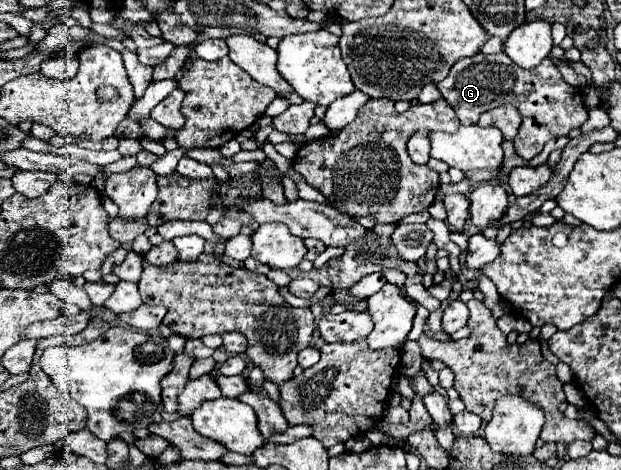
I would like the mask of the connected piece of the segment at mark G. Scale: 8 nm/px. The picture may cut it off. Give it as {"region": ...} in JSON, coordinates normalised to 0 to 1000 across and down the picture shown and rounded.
{"region":[[[770,111],[760,123],[738,128],[728,140],[725,157],[712,174],[705,174],[705,191],[731,230],[747,268],[770,260],[770,247],[795,226],[828,226],[841,247],[841,302],[834,302],[837,311],[828,315],[844,340],[857,340],[863,328],[873,323],[882,298],[915,289],[918,277],[934,272],[947,255],[937,196],[908,174],[902,149],[886,123],[873,128],[870,145],[844,149],[831,140],[812,111],[792,119]]]}

